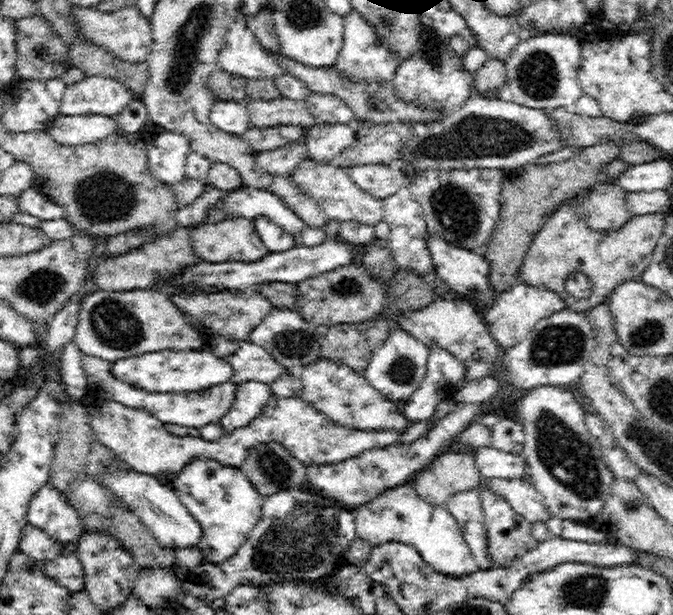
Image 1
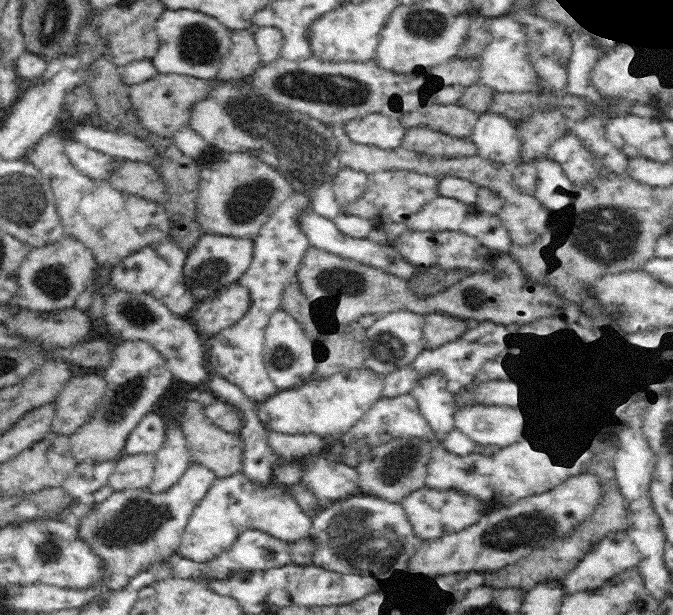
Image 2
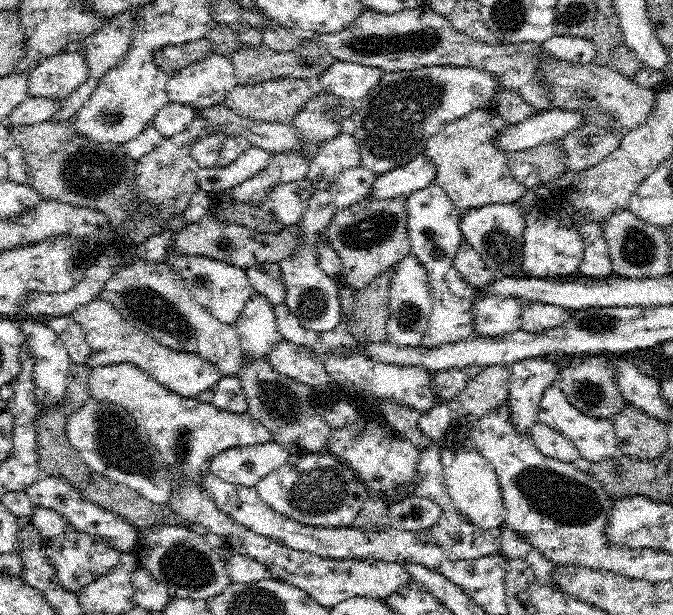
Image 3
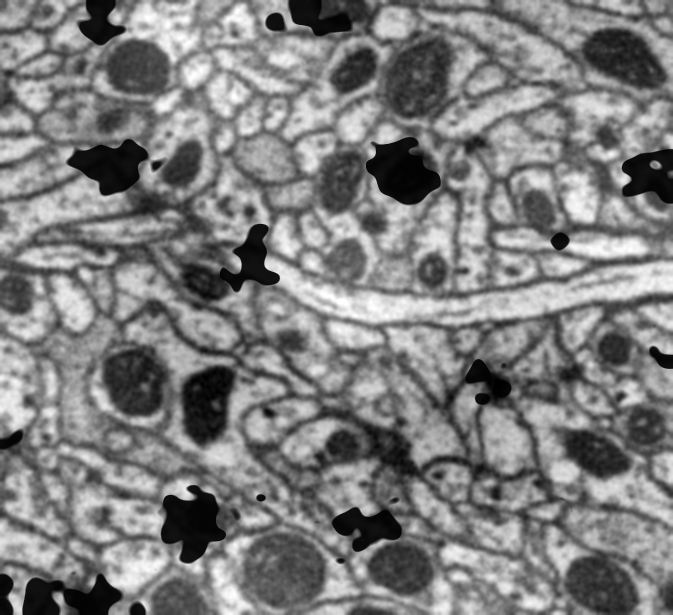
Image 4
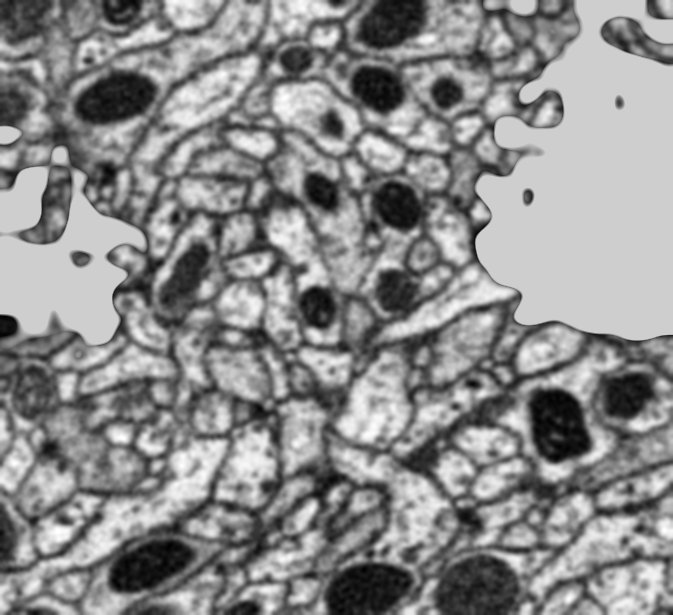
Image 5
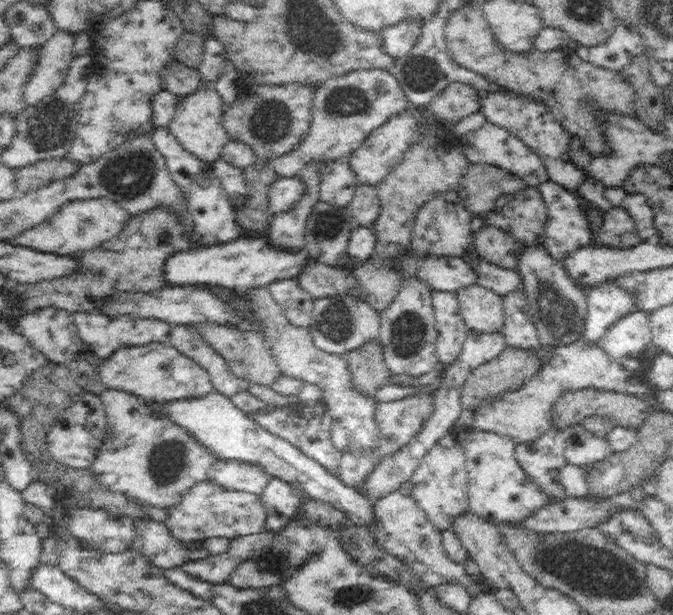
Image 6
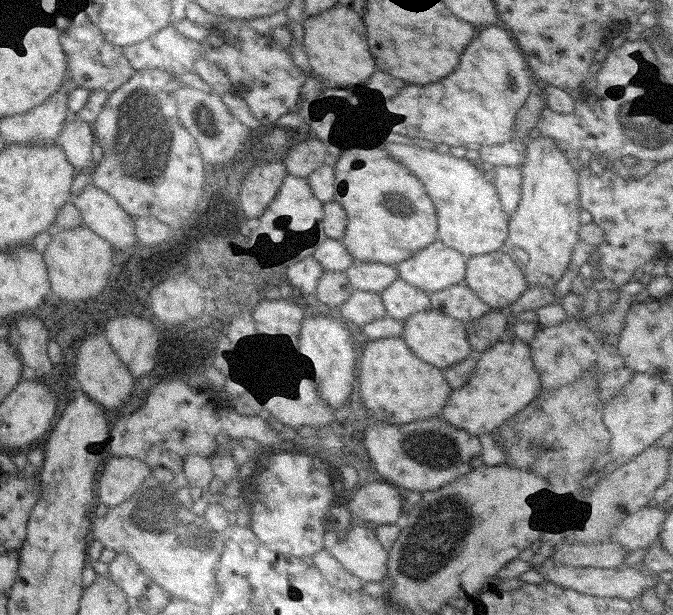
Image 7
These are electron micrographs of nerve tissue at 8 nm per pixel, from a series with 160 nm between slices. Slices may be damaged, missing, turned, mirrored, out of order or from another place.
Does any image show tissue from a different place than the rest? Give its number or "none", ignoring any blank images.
7

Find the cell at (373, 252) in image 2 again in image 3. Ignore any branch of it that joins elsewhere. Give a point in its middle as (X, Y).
(401, 182)

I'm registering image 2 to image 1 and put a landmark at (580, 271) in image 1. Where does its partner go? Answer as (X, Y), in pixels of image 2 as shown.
(126, 235)

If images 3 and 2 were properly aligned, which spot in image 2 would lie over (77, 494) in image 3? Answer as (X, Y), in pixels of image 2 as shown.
(598, 556)

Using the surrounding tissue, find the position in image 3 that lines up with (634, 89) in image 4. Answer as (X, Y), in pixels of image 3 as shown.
(609, 136)

